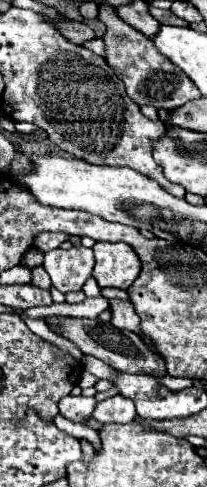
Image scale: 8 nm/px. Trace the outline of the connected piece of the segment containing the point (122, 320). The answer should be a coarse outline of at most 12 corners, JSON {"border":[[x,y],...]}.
{"border":[[110,299],[114,327],[138,331],[138,315],[130,301]]}

